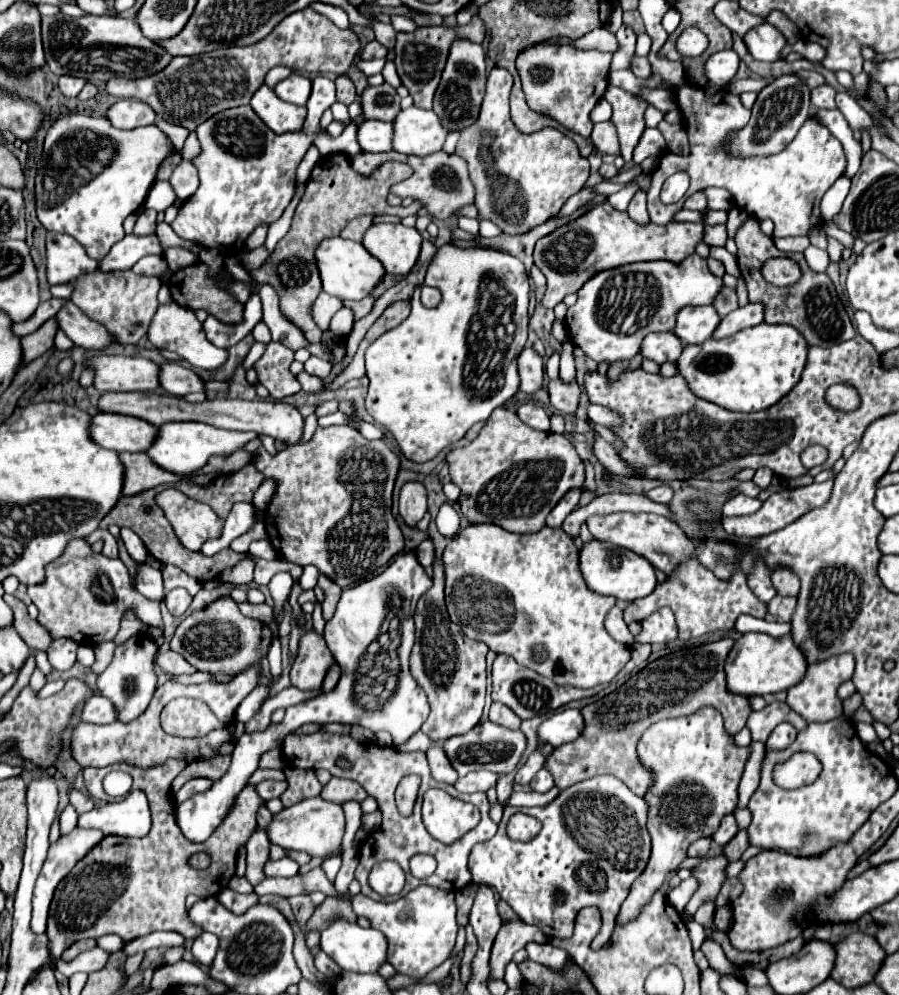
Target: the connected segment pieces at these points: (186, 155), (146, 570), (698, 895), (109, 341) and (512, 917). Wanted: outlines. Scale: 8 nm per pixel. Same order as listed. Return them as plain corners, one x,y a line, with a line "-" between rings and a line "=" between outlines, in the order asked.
190,133
190,135
188,135
188,139
186,139
180,155
182,155
182,159
186,159
186,161
192,161
192,159
196,159
196,157
200,155
200,143
198,143
196,133
=
148,563
138,565
138,577
136,577
136,589
150,601
164,603
164,579
162,571
158,567
152,567
=
718,855
710,861
702,861
698,867
694,867
694,877
698,879
700,887
698,891
692,895
690,903
686,905
684,913
690,913
694,915
698,911
698,907
706,901
716,901
718,897
718,891
722,887
722,883
726,881
726,875
724,875
724,867
726,867
726,857
724,855
=
66,303
56,313
60,329
74,341
74,345
80,345
84,349
92,351
104,351
110,345
116,345
114,335
106,331
100,323
94,323
90,317
86,317
74,303
=
498,901
498,911
500,917
506,921
502,929
496,935
496,941
492,945
490,953
490,979
504,979
504,969
512,961
512,955
520,951
526,943
536,941
536,943
546,943
548,937
542,937
542,931
534,925
524,923
518,919
518,915
512,911
512,907
506,901

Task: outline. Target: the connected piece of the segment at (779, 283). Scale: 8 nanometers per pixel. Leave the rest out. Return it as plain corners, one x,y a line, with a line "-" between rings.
772,257
762,265
762,277
776,287
786,287
796,283
802,277
802,271
798,261
790,257

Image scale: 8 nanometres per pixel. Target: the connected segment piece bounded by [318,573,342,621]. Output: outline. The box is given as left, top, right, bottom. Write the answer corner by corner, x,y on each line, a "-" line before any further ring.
320,573
320,577
318,577
318,587
324,591
322,609
324,609
324,619
328,621
330,615
334,615
334,611
336,611
336,603
338,603
338,599
340,599
342,589
340,589
332,579
326,579
326,575
322,575
322,573

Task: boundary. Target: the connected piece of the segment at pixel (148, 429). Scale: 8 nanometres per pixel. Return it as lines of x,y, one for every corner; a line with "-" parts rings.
98,411
92,419
90,437
112,451
146,451
158,433
158,427
138,417

